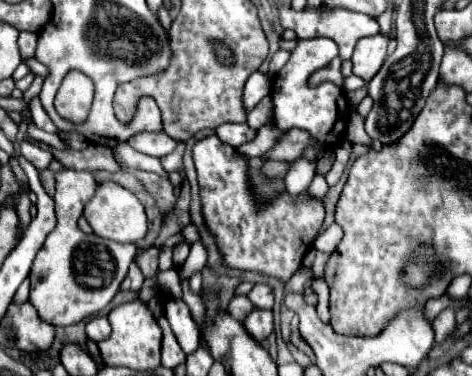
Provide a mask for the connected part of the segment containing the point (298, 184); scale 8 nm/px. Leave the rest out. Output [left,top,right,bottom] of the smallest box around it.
[285,160,315,196]

